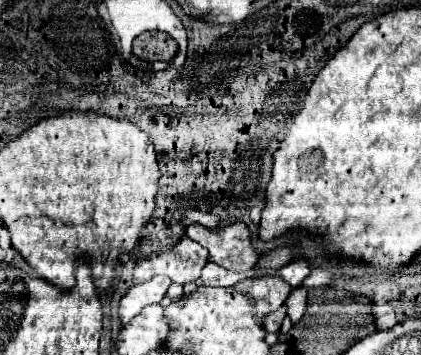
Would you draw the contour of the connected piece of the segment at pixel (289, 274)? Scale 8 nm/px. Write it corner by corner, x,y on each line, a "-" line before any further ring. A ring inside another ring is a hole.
294,261
294,263
280,267
274,275
282,277
290,287
298,287
310,271
312,271
312,265
308,261

